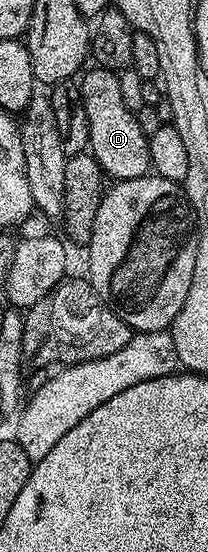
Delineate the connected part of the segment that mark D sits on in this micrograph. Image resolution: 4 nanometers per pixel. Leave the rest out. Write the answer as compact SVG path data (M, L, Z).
M89 68L82 73L83 81L78 81L77 87L85 102L85 114L89 118L91 155L103 168L104 177L112 181L148 175L152 171L148 133L138 115L131 112L129 106L125 106L125 98L121 98L121 82L118 75L110 68Z

